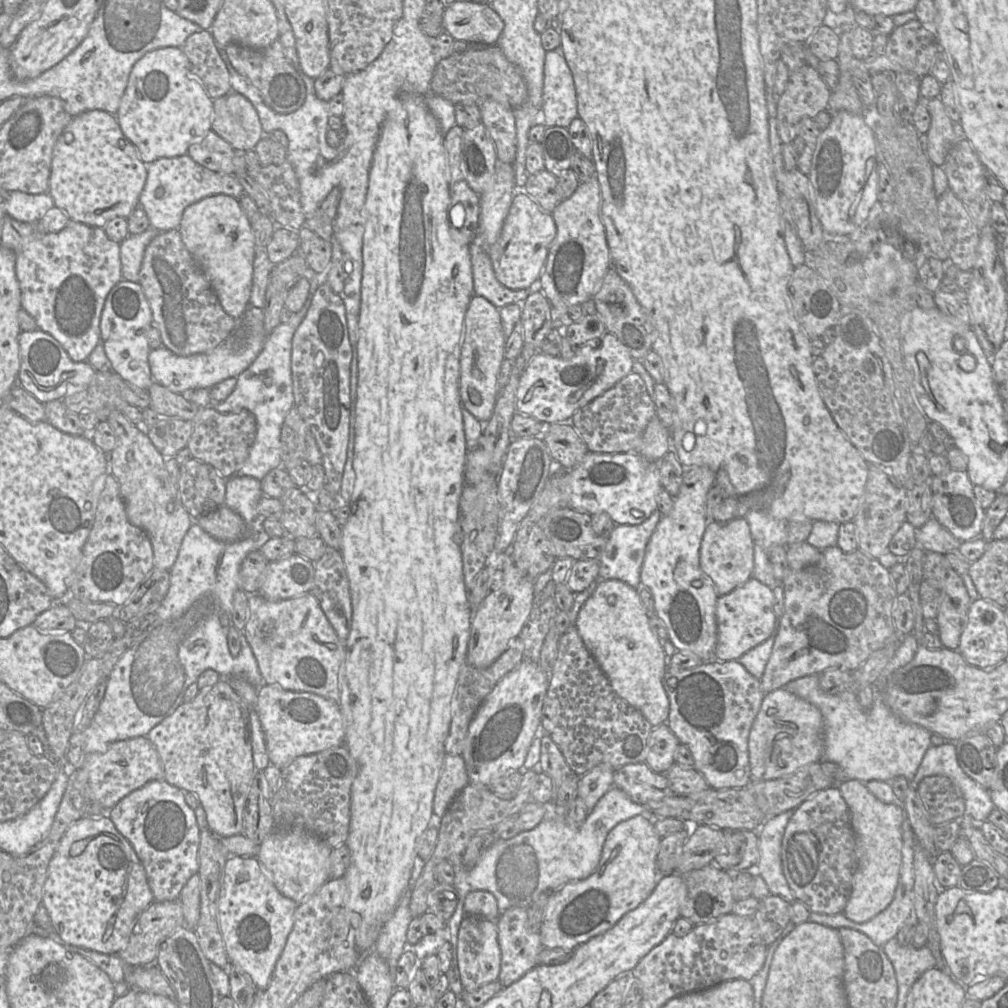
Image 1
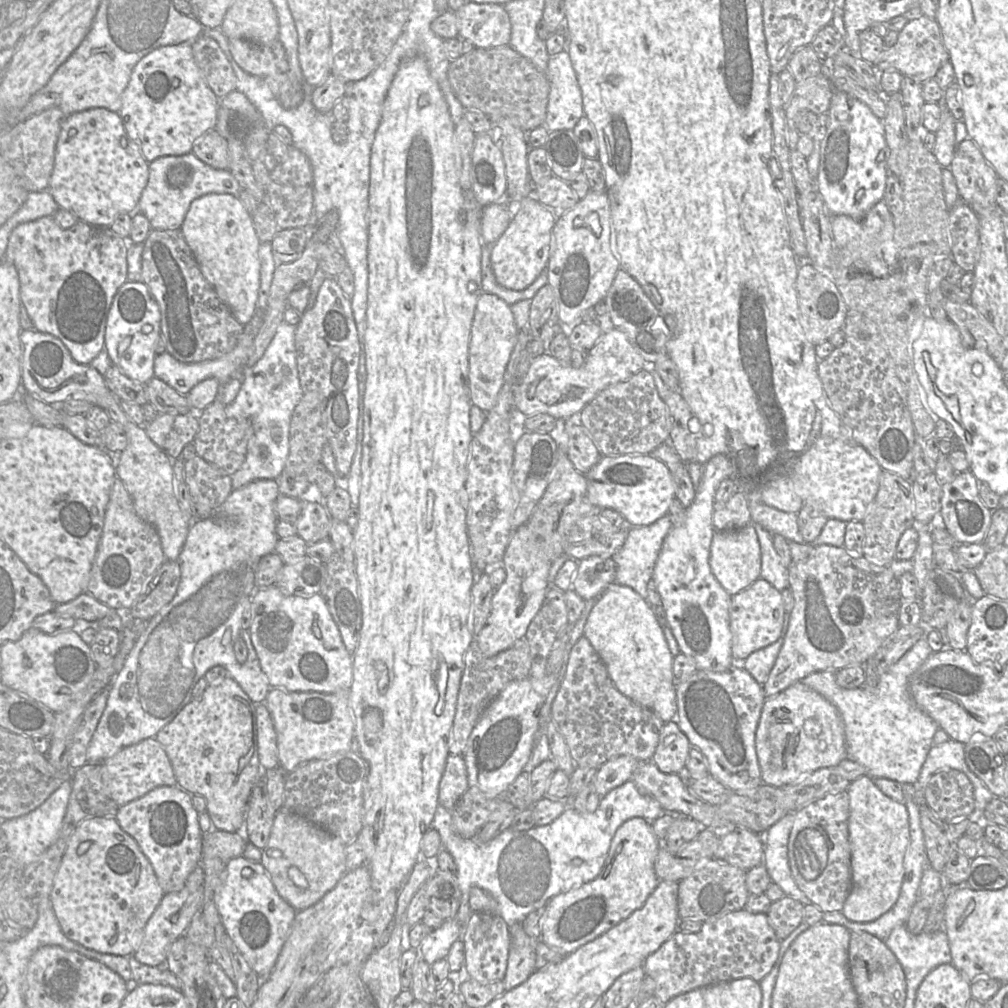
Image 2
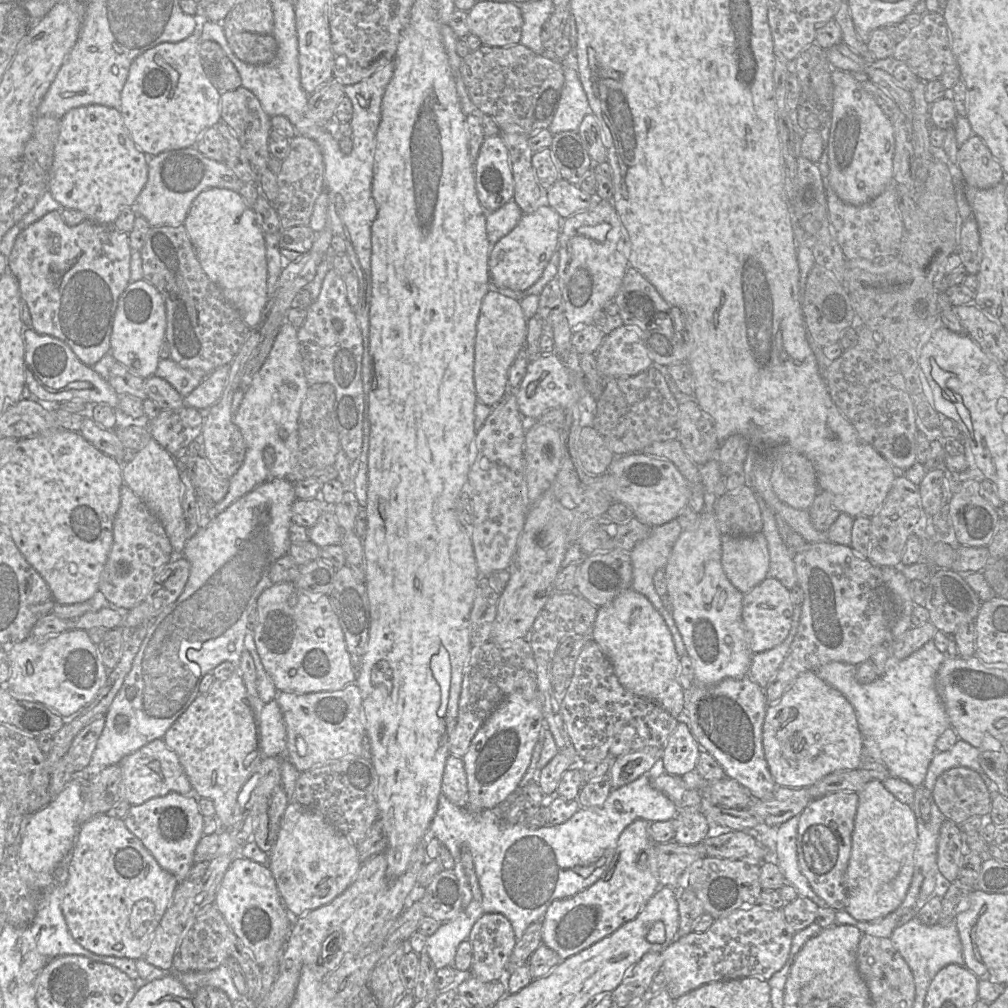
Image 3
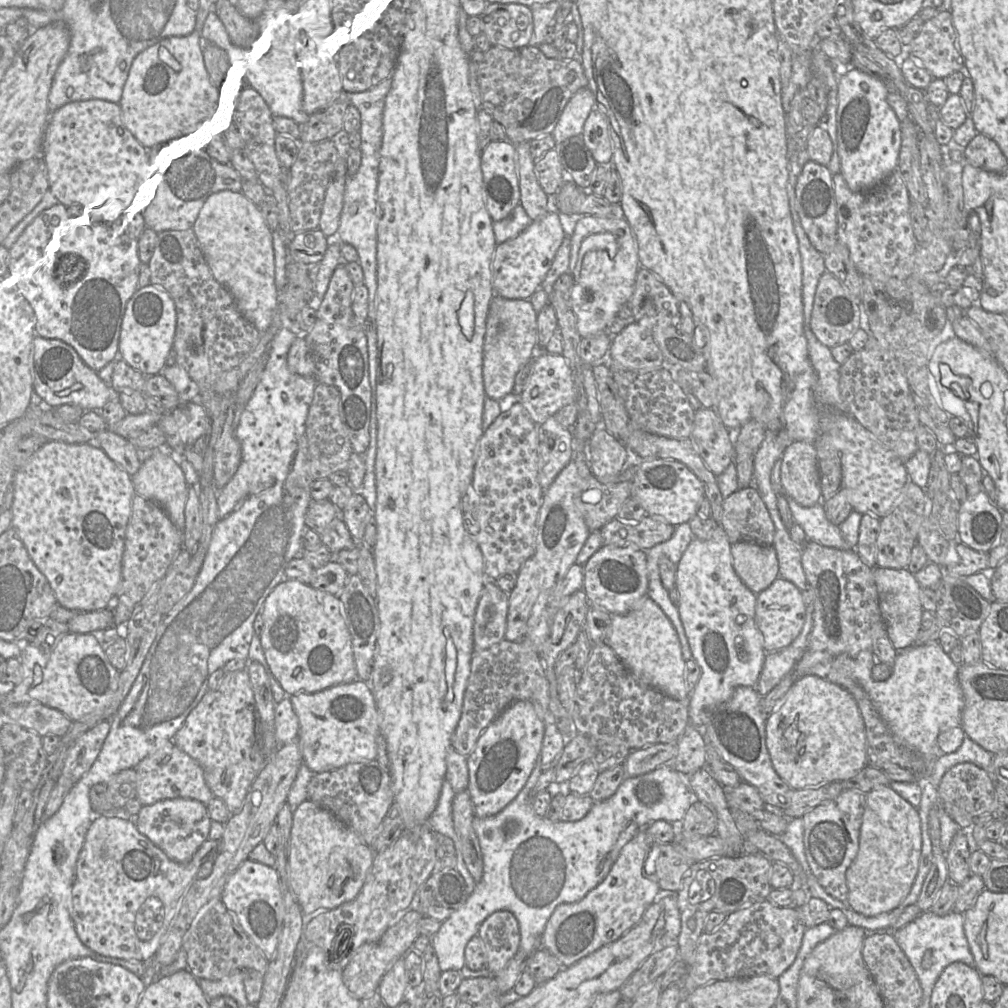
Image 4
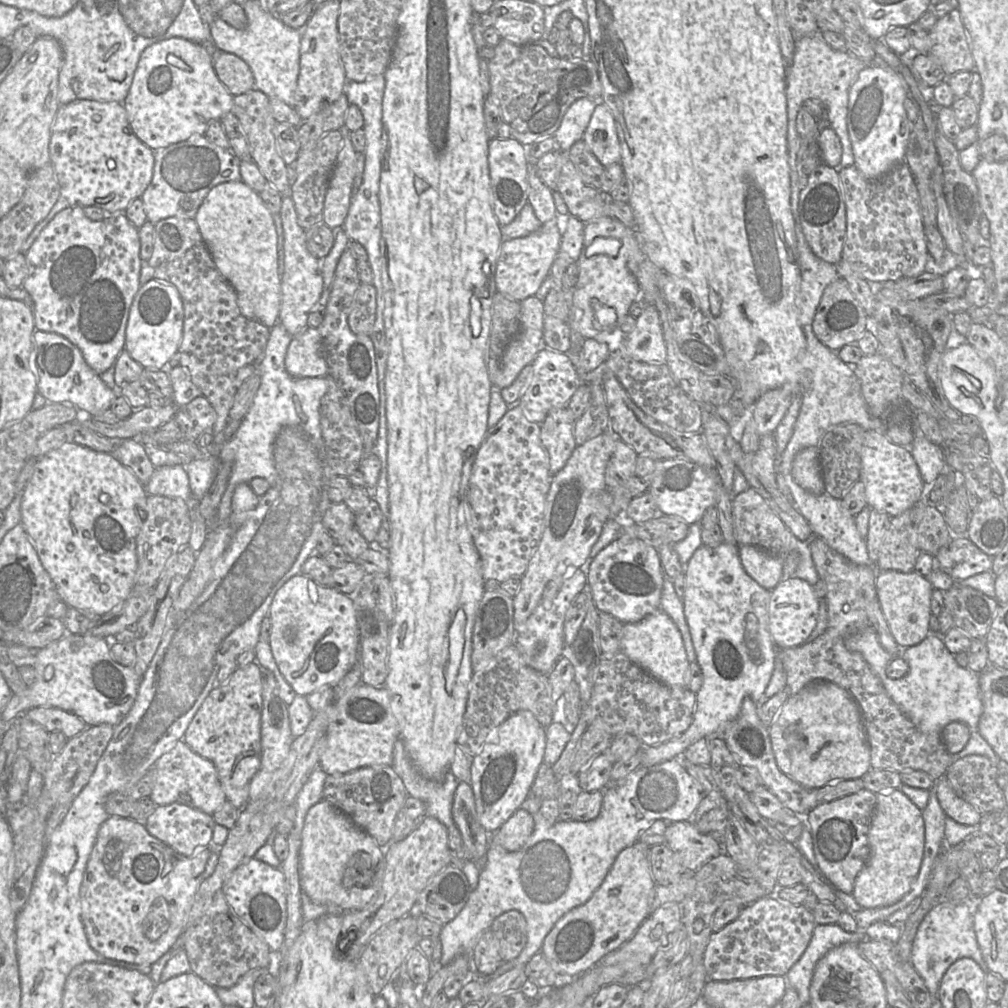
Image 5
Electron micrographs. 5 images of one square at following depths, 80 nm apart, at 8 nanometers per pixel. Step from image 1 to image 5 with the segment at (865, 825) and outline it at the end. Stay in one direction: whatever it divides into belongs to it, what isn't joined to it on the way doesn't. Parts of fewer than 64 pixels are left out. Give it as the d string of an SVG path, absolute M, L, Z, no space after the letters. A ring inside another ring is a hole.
M899 789L876 794L877 802L868 833L869 858L854 881L852 895L865 909L893 905L910 890L924 854L925 826L922 810Z

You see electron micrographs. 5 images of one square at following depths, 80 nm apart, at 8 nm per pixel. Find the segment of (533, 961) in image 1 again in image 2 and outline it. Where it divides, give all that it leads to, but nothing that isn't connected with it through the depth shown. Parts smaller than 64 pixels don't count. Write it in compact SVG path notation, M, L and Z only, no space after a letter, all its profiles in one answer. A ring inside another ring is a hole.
M522 923L509 926L510 947L503 979L505 991L525 982L535 970L536 947L539 941L529 937Z

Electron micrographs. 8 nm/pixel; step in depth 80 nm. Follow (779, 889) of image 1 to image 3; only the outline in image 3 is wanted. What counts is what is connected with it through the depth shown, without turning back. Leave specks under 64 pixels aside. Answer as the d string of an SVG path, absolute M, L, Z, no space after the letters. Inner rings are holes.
M794 816L778 825L771 833L757 834L757 838L763 845L767 845L768 859L772 859L780 867L787 884L795 888L798 896L809 898L818 907L829 907L812 890L807 878L800 870L797 857L798 824L799 816Z

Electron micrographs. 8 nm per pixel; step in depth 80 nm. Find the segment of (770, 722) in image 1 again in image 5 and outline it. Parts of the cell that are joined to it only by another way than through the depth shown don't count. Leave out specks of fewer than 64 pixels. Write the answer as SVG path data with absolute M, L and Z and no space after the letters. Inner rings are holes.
M815 680L794 695L790 695L769 726L772 750L779 769L806 788L820 788L840 781L861 778L872 767L862 714L854 697L830 681Z

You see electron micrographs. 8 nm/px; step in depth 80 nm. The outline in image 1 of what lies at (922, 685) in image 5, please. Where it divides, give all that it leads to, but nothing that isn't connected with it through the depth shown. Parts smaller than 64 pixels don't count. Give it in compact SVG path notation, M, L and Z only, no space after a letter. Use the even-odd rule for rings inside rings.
M914 634L901 635L901 642L885 669L877 679L880 691L872 706L864 709L857 694L841 692L825 693L819 685L819 675L812 674L790 681L785 687L791 693L815 705L823 716L824 759L839 765L845 780L891 781L902 776L911 781L931 744L932 732L917 724L896 716L885 702L882 689L888 677L898 668L909 663L918 648L919 640Z

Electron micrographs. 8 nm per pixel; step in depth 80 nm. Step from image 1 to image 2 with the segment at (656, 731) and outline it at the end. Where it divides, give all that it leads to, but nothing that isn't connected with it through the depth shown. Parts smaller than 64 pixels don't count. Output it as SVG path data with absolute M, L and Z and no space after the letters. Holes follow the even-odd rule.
M675 720L666 722L651 761L665 773L686 771L686 760L692 748Z

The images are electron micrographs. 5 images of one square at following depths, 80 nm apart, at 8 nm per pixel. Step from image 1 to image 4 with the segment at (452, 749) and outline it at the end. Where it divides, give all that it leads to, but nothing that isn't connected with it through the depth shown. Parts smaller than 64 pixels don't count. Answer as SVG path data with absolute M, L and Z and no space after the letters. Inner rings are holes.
M503 639L485 650L473 650L462 713L451 739L451 748L465 757L470 755L484 730L518 700L530 702L543 722L553 722L549 711L549 683L540 656L531 643L526 639Z

